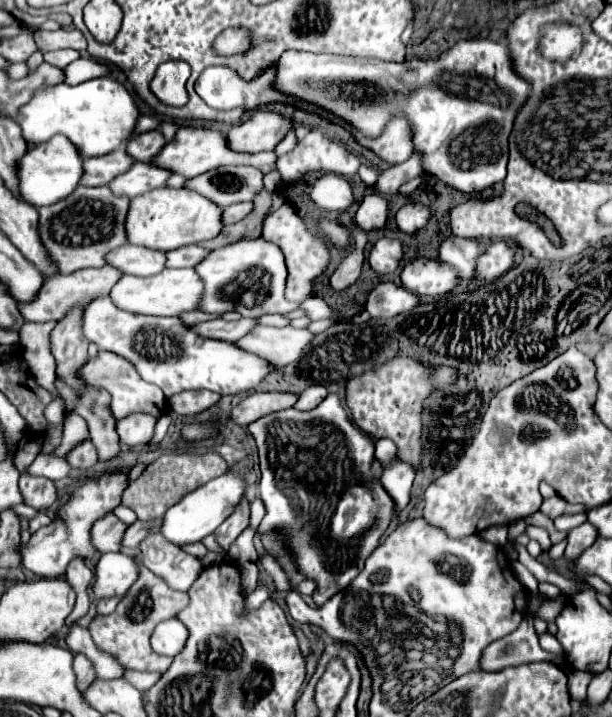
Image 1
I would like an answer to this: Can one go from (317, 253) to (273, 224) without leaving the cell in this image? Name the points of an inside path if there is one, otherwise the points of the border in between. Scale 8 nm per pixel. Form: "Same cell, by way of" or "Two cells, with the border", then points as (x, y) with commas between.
Same cell, by way of (303, 244)

